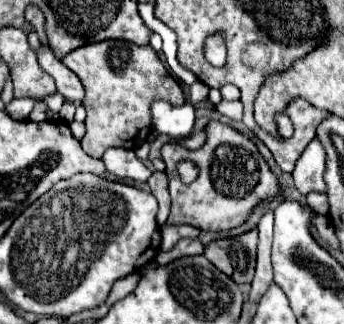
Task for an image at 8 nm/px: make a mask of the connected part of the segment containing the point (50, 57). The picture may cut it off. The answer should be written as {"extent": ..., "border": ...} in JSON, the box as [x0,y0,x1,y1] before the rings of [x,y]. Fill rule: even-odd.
{"extent":[38,47,84,101],"border":[[[40,47],[38,55],[40,55],[42,67],[54,77],[56,89],[66,97],[66,101],[80,101],[84,97],[84,89],[76,73],[72,73],[62,61],[56,61],[54,53],[46,47]]]}

